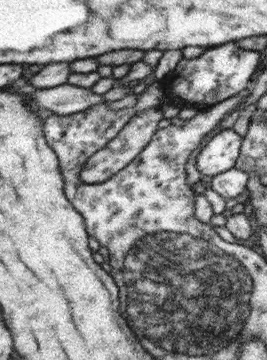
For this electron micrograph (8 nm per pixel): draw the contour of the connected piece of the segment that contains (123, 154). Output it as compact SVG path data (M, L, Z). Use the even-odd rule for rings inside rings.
M147 109L141 113L136 113L131 120L118 132L104 148L95 152L93 156L83 165L80 177L87 184L99 184L117 174L119 170L123 170L129 162L131 162L143 148L149 144L155 131L159 128L159 122L163 120L163 114L158 109Z

